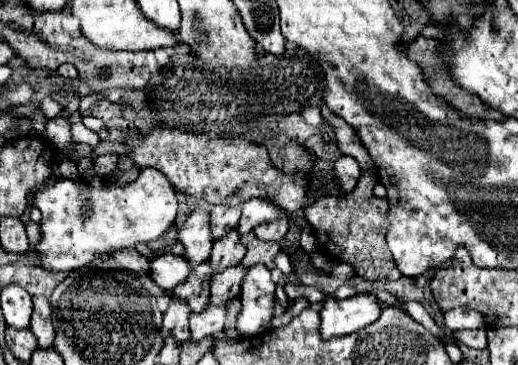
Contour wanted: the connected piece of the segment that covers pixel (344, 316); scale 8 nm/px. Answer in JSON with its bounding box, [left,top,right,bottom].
[319,293,379,339]

